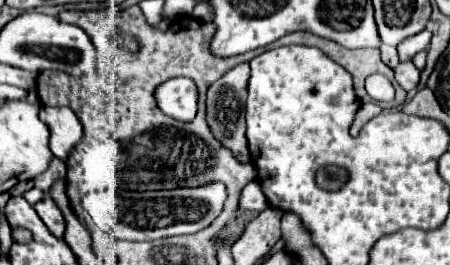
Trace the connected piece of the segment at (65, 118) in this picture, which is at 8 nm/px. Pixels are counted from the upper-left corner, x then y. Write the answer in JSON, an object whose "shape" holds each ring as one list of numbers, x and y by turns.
{"shape":[[41,106,39,111,41,121,50,129,50,149,54,157,66,161,74,145,82,139,82,127,78,117,69,107]]}

